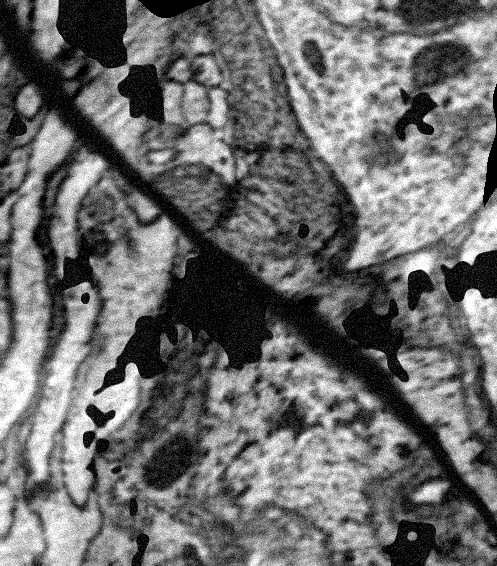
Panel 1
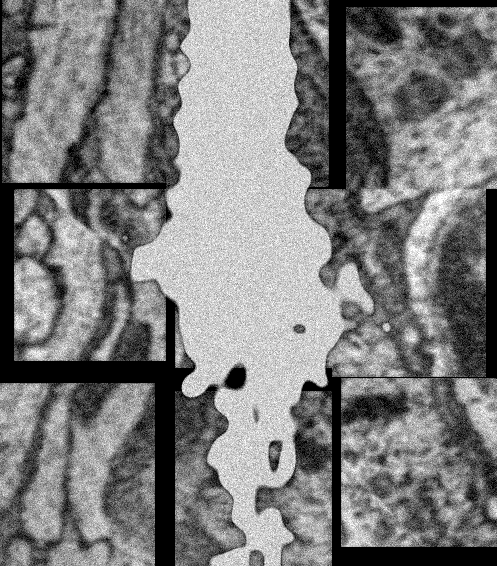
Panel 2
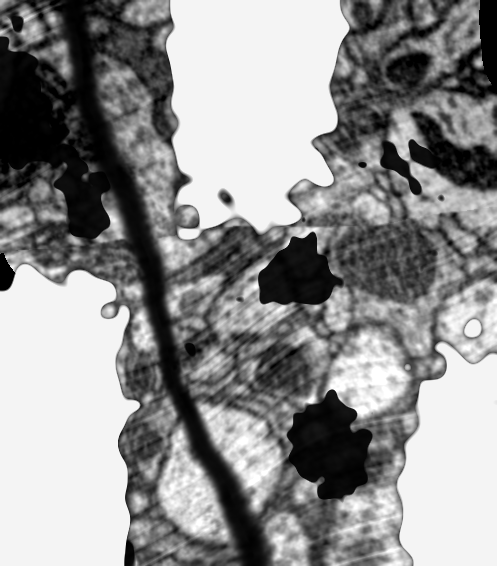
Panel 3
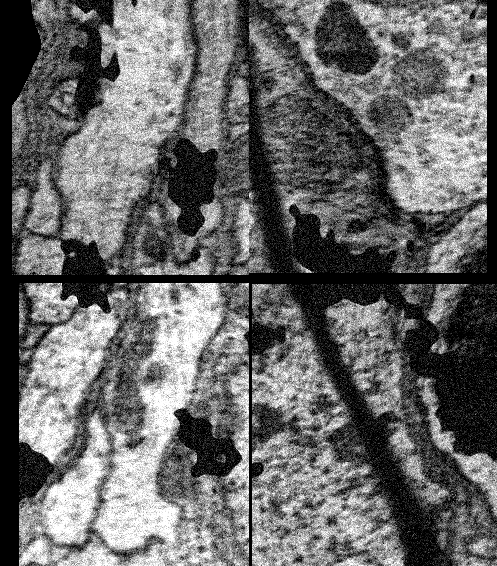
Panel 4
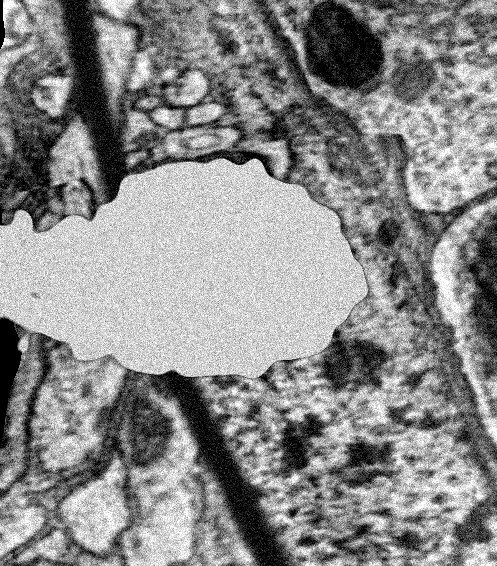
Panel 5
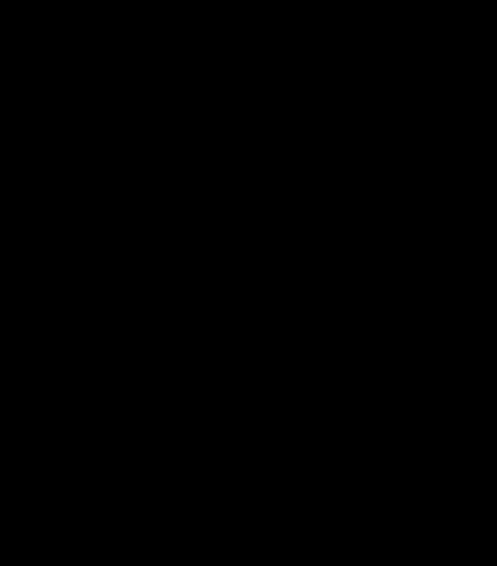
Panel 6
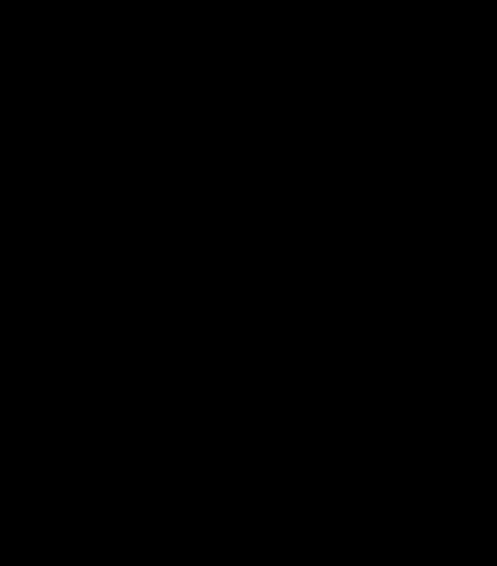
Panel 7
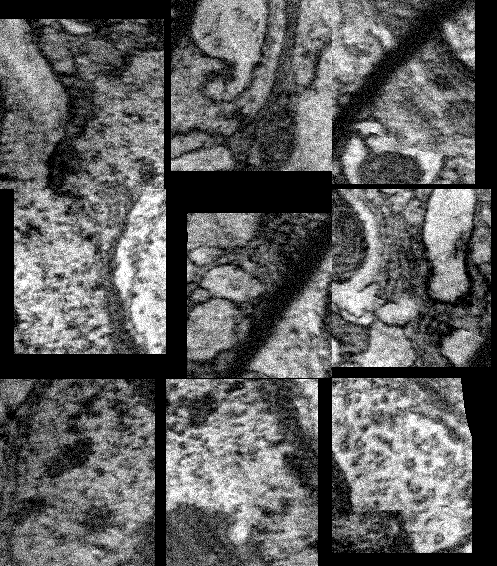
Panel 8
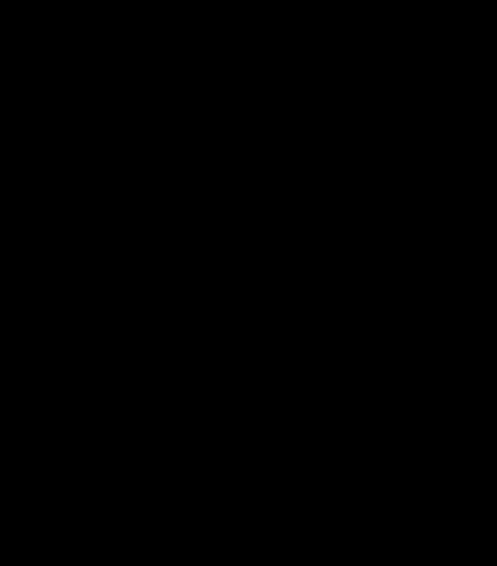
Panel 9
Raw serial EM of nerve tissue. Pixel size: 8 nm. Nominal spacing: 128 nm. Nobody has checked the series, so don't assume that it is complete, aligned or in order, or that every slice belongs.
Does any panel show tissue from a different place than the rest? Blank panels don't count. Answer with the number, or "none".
3

